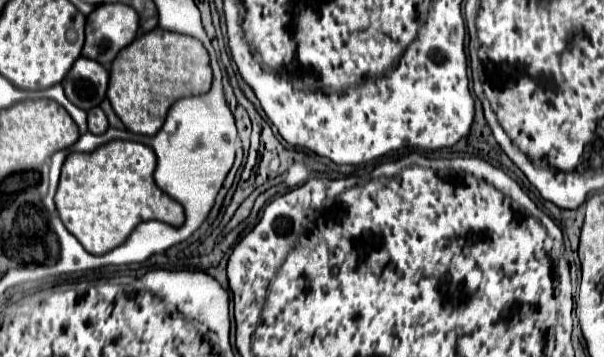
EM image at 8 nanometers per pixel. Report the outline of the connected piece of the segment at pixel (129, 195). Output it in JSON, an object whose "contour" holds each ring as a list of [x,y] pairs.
{"contour":[[[109,141],[107,145],[101,145],[93,153],[71,153],[61,169],[59,187],[55,193],[55,205],[59,211],[61,221],[77,237],[77,241],[93,255],[105,255],[107,251],[113,251],[115,247],[123,245],[125,239],[131,235],[131,231],[143,223],[143,221],[163,221],[171,227],[181,227],[185,223],[185,213],[181,203],[171,199],[167,193],[163,193],[155,179],[153,171],[157,165],[155,151],[143,143],[135,141]]]}

